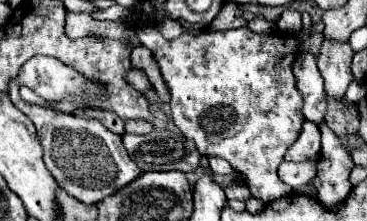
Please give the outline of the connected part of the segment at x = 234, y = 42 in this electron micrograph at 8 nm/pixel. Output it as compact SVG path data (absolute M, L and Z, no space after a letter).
M141 25L135 29L143 47L147 47L163 75L163 81L171 95L171 119L187 139L193 139L199 153L207 157L223 157L233 169L245 175L249 191L255 199L271 203L287 197L291 187L277 175L277 167L285 159L287 149L297 141L301 133L303 99L295 85L293 63L301 51L299 39L289 33L253 33L247 27L209 31L201 29L199 35L183 33L175 39L165 39L155 25Z

